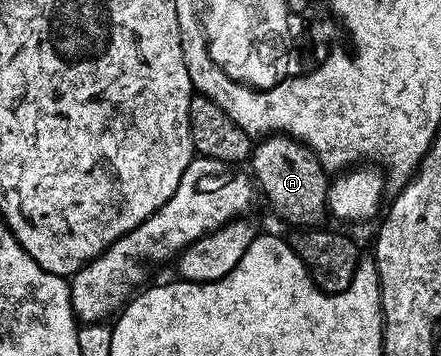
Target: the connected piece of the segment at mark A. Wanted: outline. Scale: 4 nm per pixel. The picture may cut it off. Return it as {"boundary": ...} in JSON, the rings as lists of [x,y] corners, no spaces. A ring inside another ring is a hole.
{"boundary":[[[270,134],[258,139],[251,153],[251,176],[256,187],[265,191],[269,204],[289,226],[317,226],[327,216],[330,177],[308,144],[292,136]]]}

